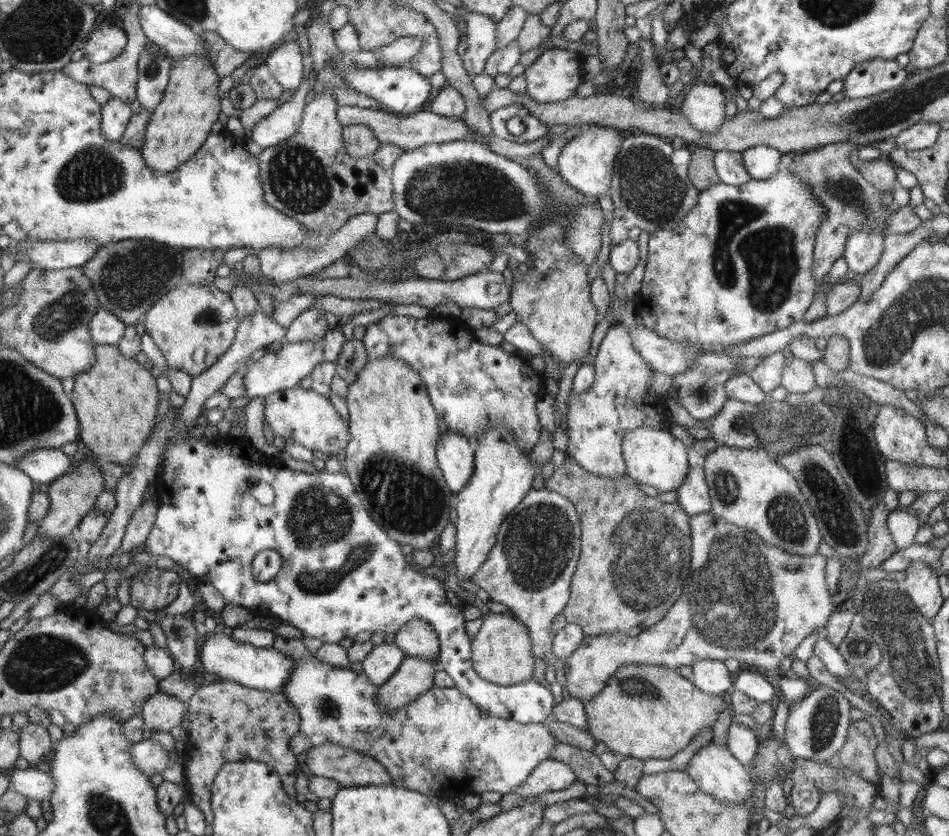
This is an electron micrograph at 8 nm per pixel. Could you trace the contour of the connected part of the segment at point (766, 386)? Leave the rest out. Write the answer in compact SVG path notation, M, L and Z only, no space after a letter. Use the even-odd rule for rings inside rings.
M778 351L766 356L754 370L748 373L752 381L765 394L769 394L772 390L781 386L781 377L788 355L787 351Z

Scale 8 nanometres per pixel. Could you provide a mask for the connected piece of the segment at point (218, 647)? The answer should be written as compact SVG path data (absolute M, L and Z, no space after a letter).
M229 631L223 634L209 634L210 637L198 652L199 664L208 673L216 673L223 680L234 681L242 686L270 692L282 691L282 686L290 678L290 670L294 670L297 660L274 647L258 648L256 646L238 643L230 636Z

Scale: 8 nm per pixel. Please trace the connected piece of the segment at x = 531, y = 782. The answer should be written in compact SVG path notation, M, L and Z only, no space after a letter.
M550 758L538 764L532 774L526 778L526 782L512 792L526 797L542 792L564 790L576 781L576 773L567 764Z

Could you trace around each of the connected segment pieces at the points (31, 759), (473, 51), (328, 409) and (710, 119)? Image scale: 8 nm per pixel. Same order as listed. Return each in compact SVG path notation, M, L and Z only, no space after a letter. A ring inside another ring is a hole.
M28 723L20 730L18 734L19 753L24 760L27 760L30 765L37 765L39 762L46 761L48 754L52 751L52 742L47 728L42 724Z
M463 12L467 42L465 54L461 56L463 67L471 76L482 73L487 58L496 50L496 24L489 17L474 12Z
M299 386L280 390L264 400L265 424L270 426L275 436L305 446L308 450L320 450L330 455L338 454L348 445L351 438L348 425L338 417L339 412L324 396Z
M713 82L692 84L686 89L679 112L696 130L708 134L718 132L722 128L722 122L726 120L724 110L728 93Z

